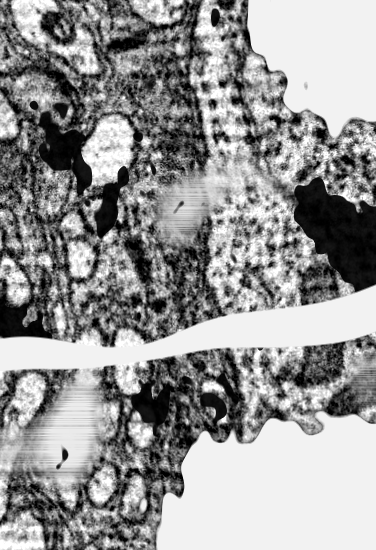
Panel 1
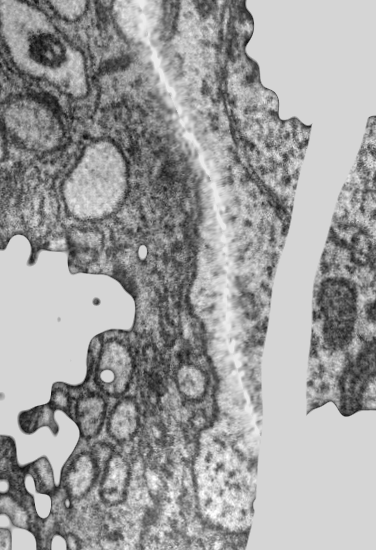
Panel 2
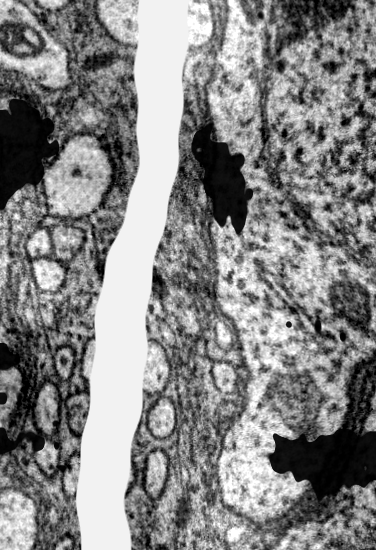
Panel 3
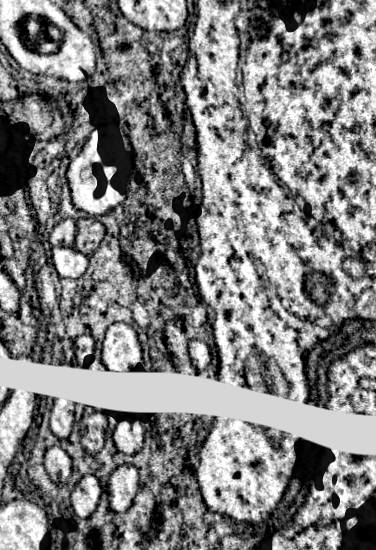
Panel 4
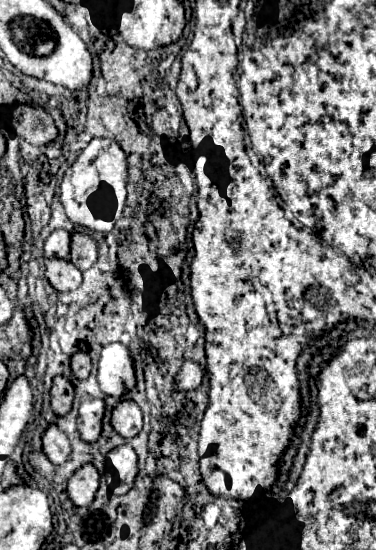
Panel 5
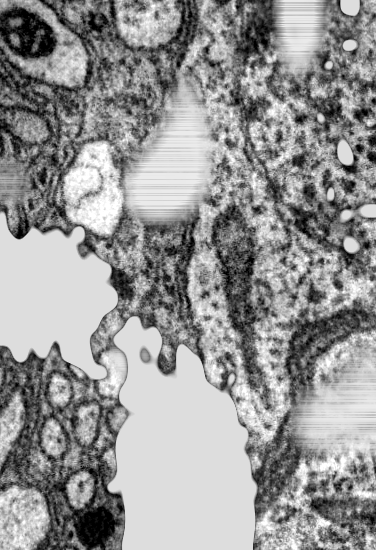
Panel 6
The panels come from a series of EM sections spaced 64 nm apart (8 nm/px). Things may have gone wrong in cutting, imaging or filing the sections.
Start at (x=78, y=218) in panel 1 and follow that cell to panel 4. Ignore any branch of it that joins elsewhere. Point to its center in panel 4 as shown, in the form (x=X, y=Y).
(x=64, y=234)

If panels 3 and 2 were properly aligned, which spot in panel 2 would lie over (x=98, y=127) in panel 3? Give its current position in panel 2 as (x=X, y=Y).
(x=111, y=133)

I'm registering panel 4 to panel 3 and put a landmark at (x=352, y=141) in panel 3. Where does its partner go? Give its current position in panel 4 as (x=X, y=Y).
(x=337, y=121)

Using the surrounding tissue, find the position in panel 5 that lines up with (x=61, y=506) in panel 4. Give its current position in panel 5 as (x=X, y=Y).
(x=62, y=492)

